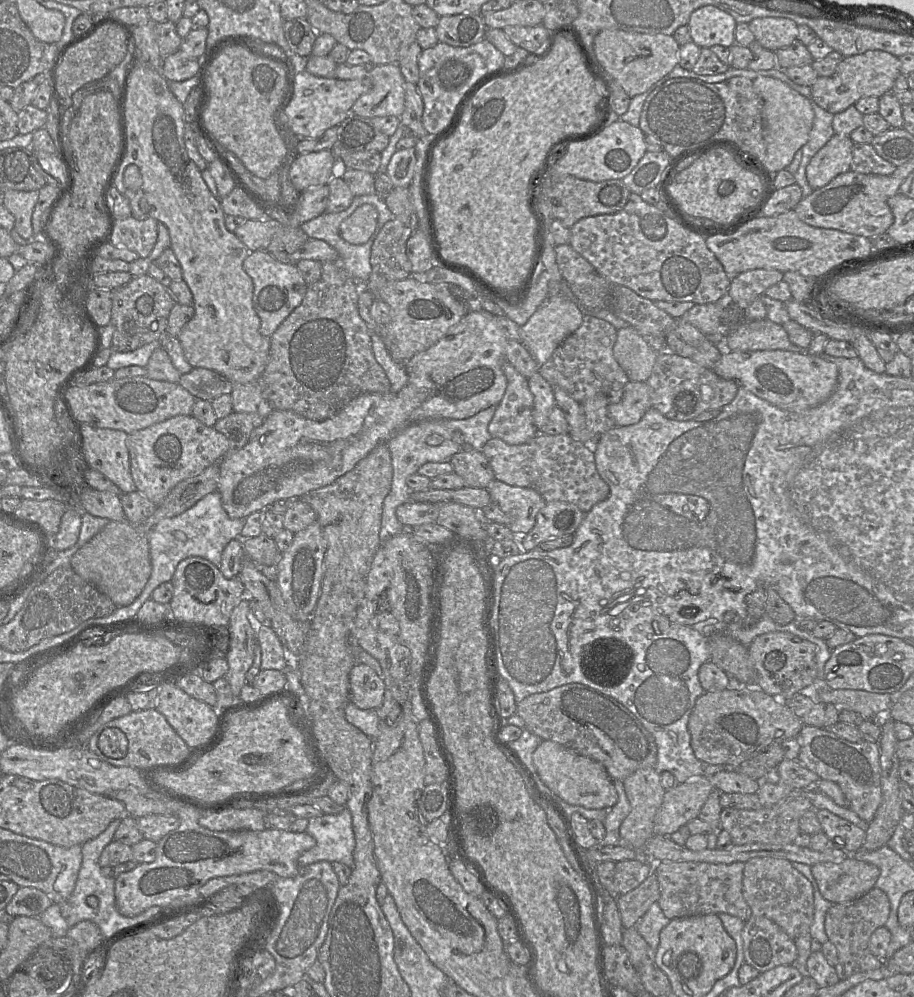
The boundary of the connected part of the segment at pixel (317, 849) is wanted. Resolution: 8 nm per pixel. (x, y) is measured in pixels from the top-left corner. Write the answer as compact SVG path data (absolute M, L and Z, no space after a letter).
M346 807L339 814L323 814L320 817L308 819L306 832L315 838L316 844L300 855L298 859L300 867L328 861L340 862L353 869L355 836L352 816Z

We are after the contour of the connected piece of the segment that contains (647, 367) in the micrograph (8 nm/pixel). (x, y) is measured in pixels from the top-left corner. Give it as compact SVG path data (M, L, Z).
M629 325L617 331L613 356L625 371L629 381L646 382L652 373L658 352Z

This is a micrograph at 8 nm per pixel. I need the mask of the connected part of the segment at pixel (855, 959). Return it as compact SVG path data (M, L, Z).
M874 887L858 899L836 903L830 907L825 917L825 930L829 940L836 946L838 962L835 965L840 980L850 976L876 970L884 961L870 951L870 937L873 932L885 926L891 911L891 903L887 894Z

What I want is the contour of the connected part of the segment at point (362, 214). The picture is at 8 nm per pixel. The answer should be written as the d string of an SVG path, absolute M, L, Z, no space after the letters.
M371 204L358 207L339 226L339 234L353 245L365 244L374 234L378 222L378 211Z

